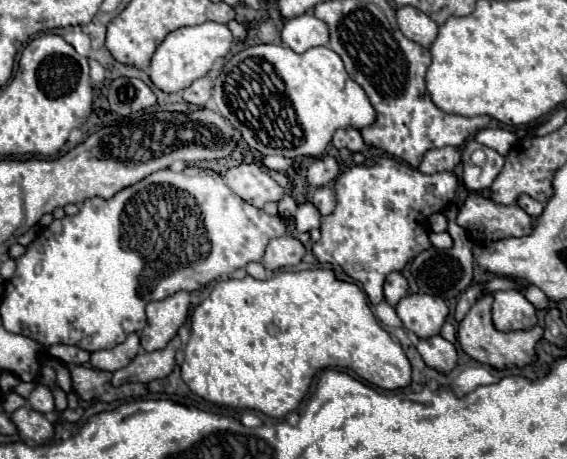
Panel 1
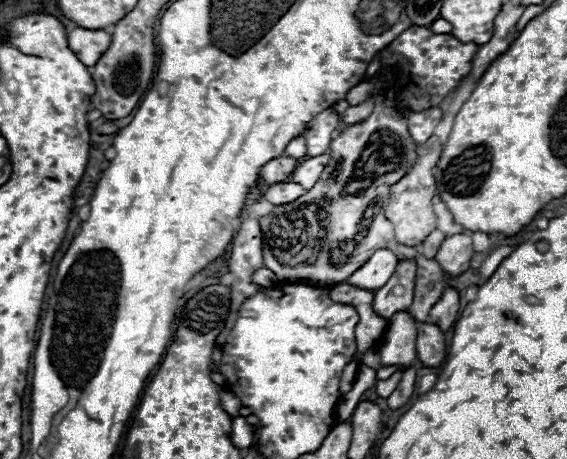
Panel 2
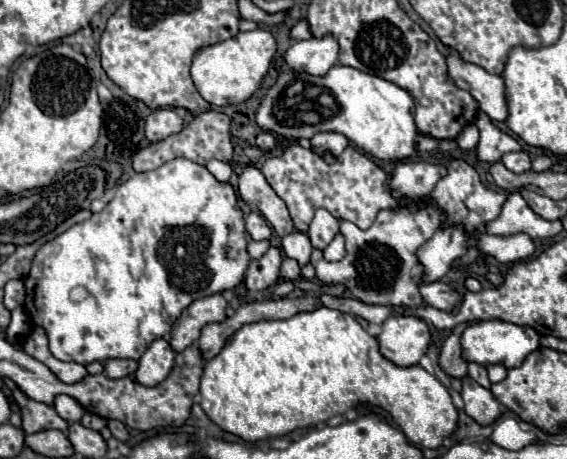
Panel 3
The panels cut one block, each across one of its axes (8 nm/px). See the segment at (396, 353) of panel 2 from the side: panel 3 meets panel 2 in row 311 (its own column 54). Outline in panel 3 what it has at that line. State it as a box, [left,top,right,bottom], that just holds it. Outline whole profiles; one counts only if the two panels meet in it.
[54,396,84,424]

